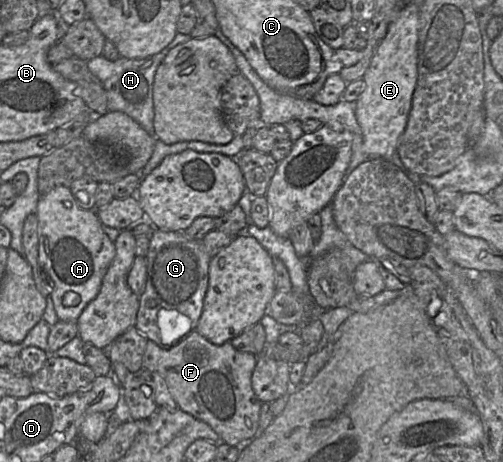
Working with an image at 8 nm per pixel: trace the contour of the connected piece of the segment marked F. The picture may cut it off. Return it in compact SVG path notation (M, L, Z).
M192 330L171 347L161 348L148 340L142 359L144 369L159 373L165 380L178 408L207 423L218 434L220 442L230 446L236 446L242 440L252 440L258 435L262 403L252 388L252 374L256 363L257 355L238 351L231 342L214 345L196 330Z

